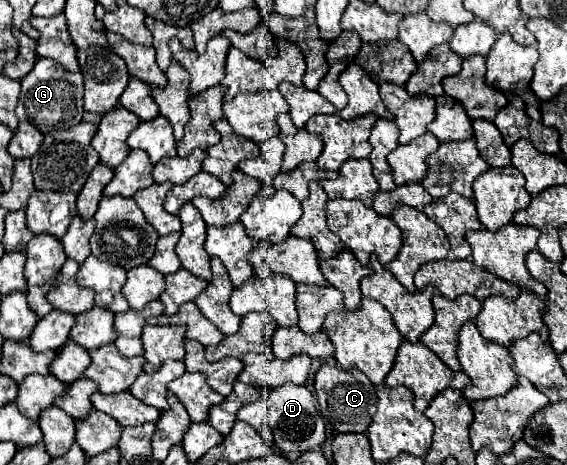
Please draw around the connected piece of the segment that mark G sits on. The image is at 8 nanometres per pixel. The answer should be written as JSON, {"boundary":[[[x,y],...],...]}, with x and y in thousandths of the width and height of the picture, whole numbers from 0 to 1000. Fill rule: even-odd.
{"boundary":[[[65,125],[62,146],[37,172],[30,254],[58,267],[76,288],[122,280],[139,267],[146,254],[146,163],[139,155],[118,155],[97,129]]]}

